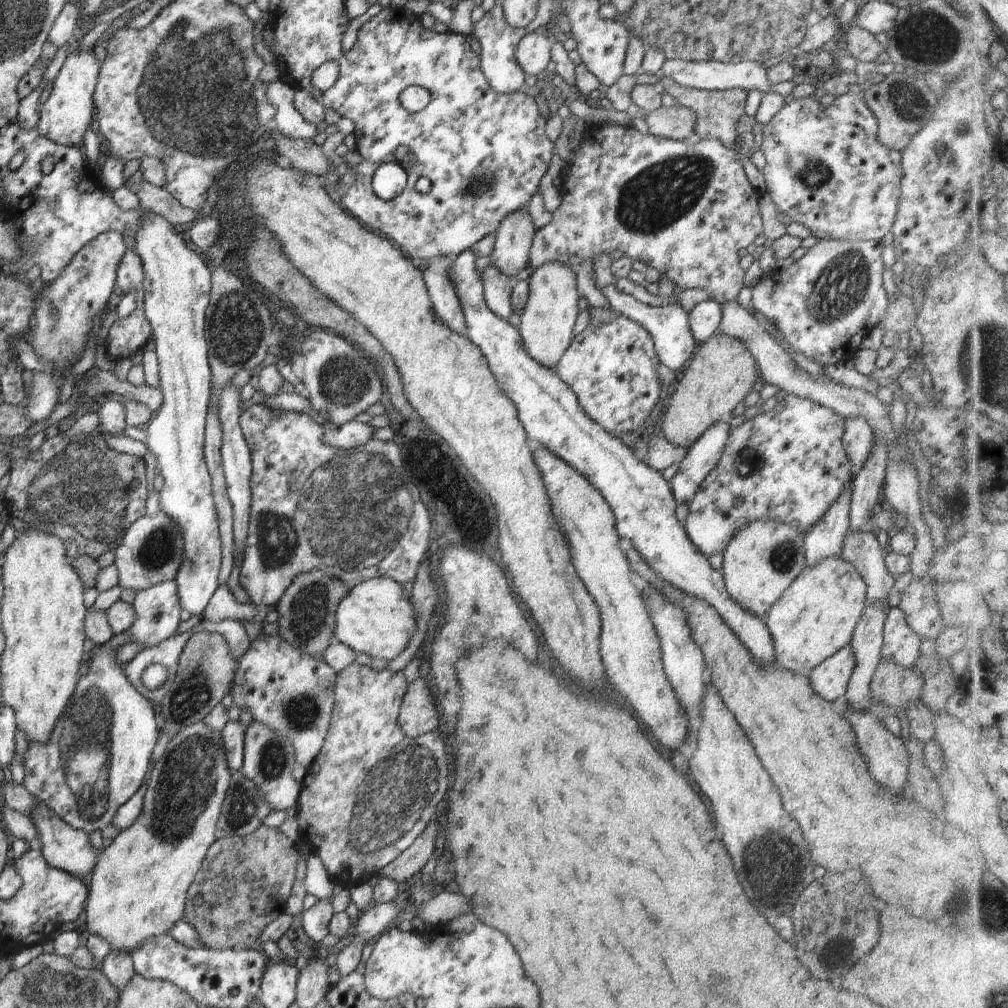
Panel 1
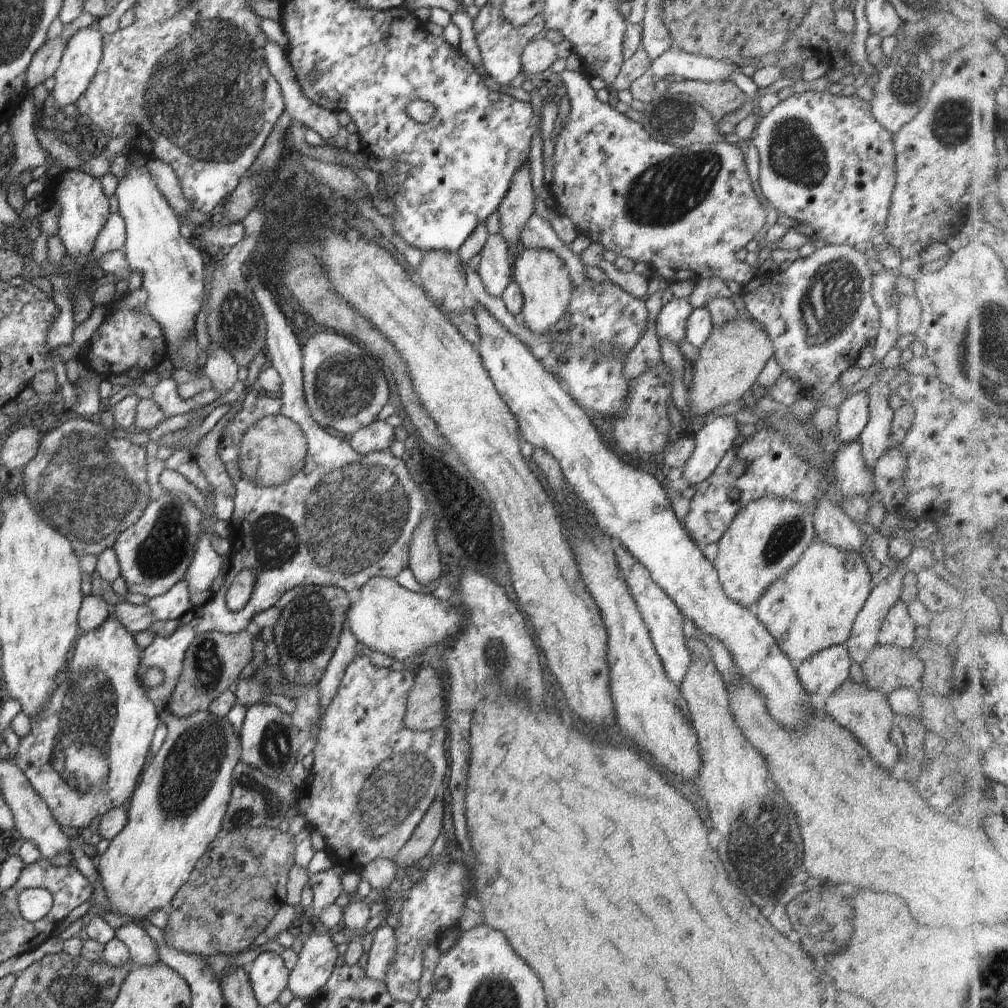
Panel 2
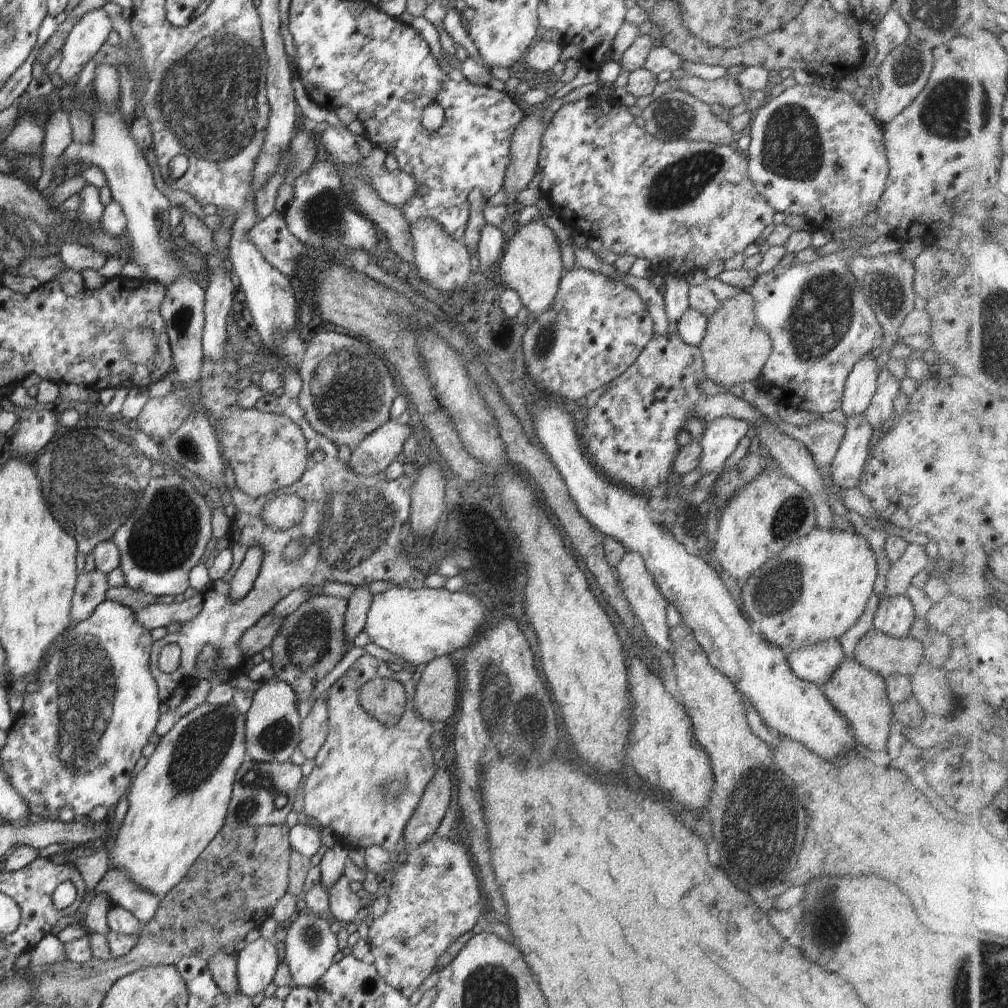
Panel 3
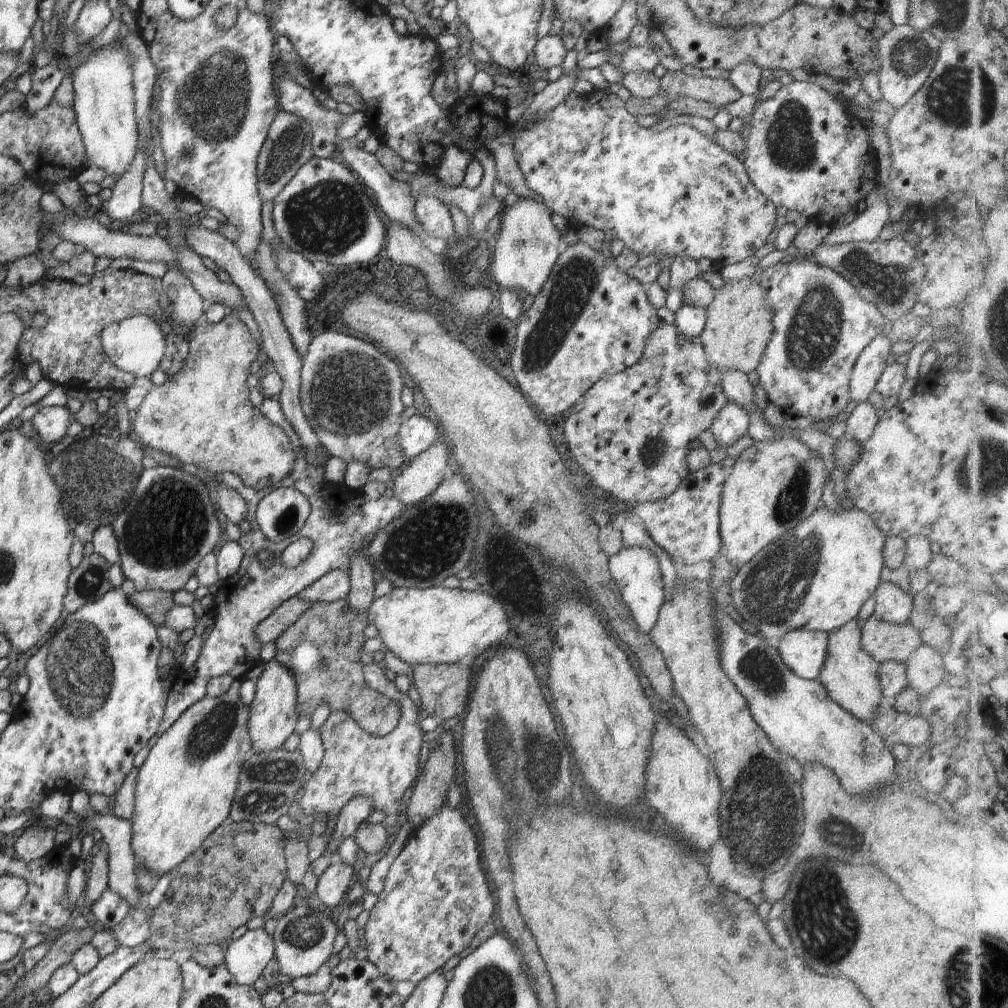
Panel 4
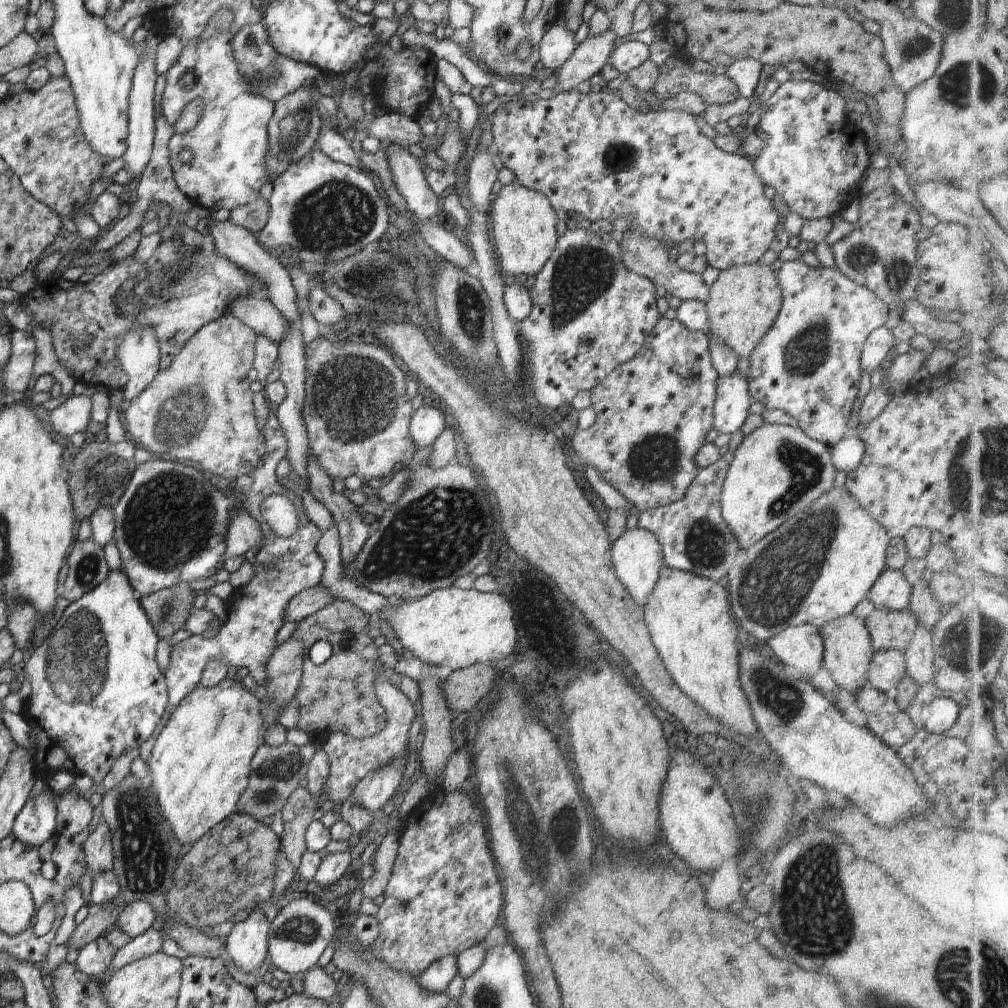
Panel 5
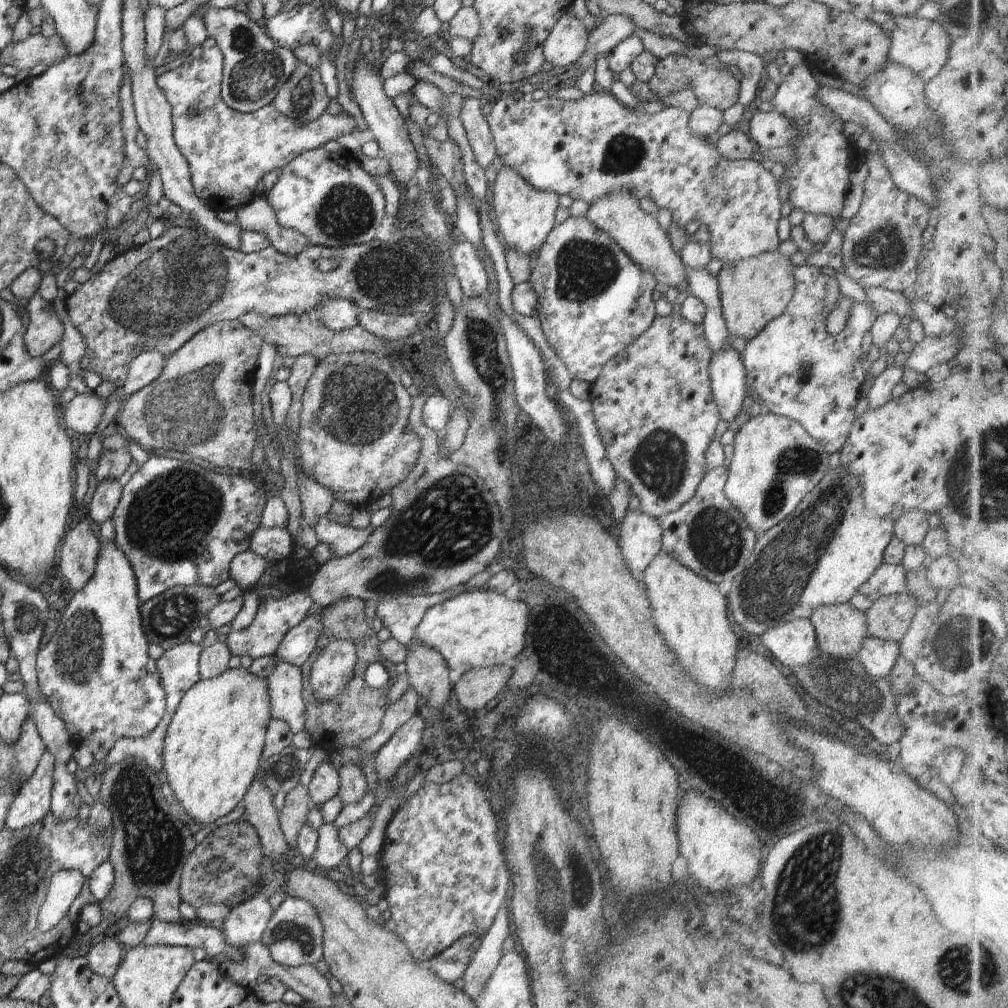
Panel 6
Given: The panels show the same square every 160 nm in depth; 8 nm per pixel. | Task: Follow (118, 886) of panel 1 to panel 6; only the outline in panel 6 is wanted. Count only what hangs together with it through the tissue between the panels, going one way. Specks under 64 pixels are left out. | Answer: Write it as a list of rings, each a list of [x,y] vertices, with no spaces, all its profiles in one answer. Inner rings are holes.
[[[243,667],[230,668],[211,679],[200,679],[186,691],[169,723],[164,739],[163,771],[167,774],[168,798],[182,806],[182,814],[190,816],[198,828],[214,822],[234,810],[244,798],[261,766],[265,734],[270,724],[271,702],[267,680]]]

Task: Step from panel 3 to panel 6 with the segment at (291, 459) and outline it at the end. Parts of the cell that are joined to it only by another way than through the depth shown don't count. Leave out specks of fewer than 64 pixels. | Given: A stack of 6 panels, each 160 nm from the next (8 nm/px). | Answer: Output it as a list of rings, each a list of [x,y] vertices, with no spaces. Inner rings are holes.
[[[240,319],[215,322],[213,325],[207,326],[192,338],[189,338],[188,342],[185,342],[184,346],[181,346],[175,353],[166,357],[162,374],[160,374],[154,382],[151,382],[148,386],[124,398],[119,421],[115,423],[114,426],[117,430],[121,431],[129,441],[140,444],[142,448],[150,452],[154,449],[167,450],[168,457],[173,458],[173,455],[170,453],[172,453],[172,450],[177,450],[178,452],[174,454],[174,458],[181,459],[176,455],[179,453],[181,456],[180,451],[182,451],[186,452],[186,456],[190,456],[189,461],[191,461],[191,456],[196,456],[196,458],[202,458],[202,460],[206,460],[206,462],[211,462],[214,466],[218,466],[218,468],[232,468],[232,470],[241,470],[244,474],[251,473],[253,467],[250,460],[252,460],[252,452],[254,452],[257,439],[257,432],[254,429],[255,417],[252,410],[252,383],[254,383],[255,380],[256,362],[258,362],[258,354],[262,344],[263,338],[256,331],[244,326]]]

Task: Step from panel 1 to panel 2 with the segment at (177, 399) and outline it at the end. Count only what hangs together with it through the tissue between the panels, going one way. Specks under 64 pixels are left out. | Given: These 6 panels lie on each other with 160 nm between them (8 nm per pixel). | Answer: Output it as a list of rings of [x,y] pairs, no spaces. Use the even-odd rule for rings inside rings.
[[[130,150],[127,156],[125,175],[118,181],[115,195],[118,200],[119,213],[125,220],[126,238],[122,248],[131,272],[142,274],[141,288],[146,290],[148,298],[145,309],[150,316],[161,326],[165,341],[169,346],[170,354],[188,339],[194,337],[196,315],[200,312],[204,298],[204,272],[203,268],[208,259],[208,254],[199,247],[194,240],[185,239],[180,235],[182,222],[168,204],[164,195],[158,190],[146,165],[136,165],[128,159],[138,154]],[[204,520],[203,530],[198,537],[192,562],[185,574],[190,596],[194,592],[210,590],[212,582],[218,578],[220,570],[222,570],[223,557],[214,551],[208,535],[205,533],[206,525],[207,520]]]

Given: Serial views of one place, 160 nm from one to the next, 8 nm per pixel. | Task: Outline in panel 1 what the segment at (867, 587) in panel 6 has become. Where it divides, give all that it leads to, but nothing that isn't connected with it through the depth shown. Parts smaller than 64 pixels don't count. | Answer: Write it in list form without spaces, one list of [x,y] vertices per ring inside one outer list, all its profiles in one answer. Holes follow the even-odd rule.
[[[900,607],[887,610],[883,628],[881,656],[905,669],[916,668],[920,652],[921,638],[908,626]]]

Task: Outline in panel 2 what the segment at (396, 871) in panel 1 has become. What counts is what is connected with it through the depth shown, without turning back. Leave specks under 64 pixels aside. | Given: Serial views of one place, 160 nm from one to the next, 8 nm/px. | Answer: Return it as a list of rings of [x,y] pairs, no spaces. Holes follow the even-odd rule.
[[[442,798],[436,799],[418,823],[411,837],[404,843],[394,862],[397,868],[410,867],[415,862],[429,858],[431,846],[442,832]]]

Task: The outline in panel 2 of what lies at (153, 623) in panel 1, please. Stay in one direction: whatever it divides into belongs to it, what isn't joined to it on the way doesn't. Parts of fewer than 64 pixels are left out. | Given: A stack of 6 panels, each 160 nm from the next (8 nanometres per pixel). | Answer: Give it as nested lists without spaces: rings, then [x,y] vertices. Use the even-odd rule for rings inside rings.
[[[184,580],[177,582],[166,594],[152,597],[146,605],[152,610],[155,622],[179,619],[193,607],[189,596],[189,586]]]

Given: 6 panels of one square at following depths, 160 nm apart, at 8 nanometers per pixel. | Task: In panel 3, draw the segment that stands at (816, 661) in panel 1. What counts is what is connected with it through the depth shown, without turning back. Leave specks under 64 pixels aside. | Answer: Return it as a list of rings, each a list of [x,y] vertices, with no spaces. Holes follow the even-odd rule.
[[[814,528],[807,535],[791,542],[786,549],[779,550],[779,553],[776,553],[775,557],[767,560],[765,565],[762,565],[760,569],[743,582],[741,586],[743,600],[742,611],[746,615],[746,618],[753,624],[754,629],[773,645],[779,646],[785,655],[791,650],[807,644],[814,644],[818,641],[828,639],[838,639],[846,630],[852,628],[858,618],[862,616],[864,610],[866,610],[866,602],[872,596],[872,586],[874,586],[874,580],[876,580],[876,576],[878,575],[876,572],[876,564],[877,562],[871,544],[865,539],[864,535],[857,533],[854,528],[850,532]]]

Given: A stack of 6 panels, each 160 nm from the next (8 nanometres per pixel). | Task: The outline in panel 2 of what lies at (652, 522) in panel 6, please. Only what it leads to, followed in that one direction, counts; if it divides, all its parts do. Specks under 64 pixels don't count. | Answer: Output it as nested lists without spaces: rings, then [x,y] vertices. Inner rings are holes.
[[[636,561],[631,570],[626,572],[625,575],[625,583],[637,604],[648,632],[650,632],[650,638],[662,661],[665,673],[678,686],[684,680],[684,675],[687,673],[691,661],[691,654],[685,643],[686,637],[682,633],[684,616],[666,592],[652,580],[648,569],[645,569],[644,565]]]

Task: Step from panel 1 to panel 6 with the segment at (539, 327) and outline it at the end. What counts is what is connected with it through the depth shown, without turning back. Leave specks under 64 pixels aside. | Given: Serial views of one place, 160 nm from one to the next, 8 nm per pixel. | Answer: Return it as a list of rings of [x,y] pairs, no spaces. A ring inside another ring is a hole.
[[[503,165],[498,170],[495,181],[491,184],[492,205],[490,215],[494,228],[502,234],[506,247],[512,247],[525,255],[537,251],[546,240],[556,223],[555,210],[558,208],[556,193],[542,192],[534,188],[511,166]]]

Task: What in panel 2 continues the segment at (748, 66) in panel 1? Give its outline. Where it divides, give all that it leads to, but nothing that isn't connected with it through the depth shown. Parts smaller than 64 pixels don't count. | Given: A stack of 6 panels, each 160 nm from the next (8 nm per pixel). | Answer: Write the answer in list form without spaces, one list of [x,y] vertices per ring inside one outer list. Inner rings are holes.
[[[670,48],[651,62],[649,70],[657,79],[676,76],[684,81],[716,82],[729,80],[733,70],[740,67],[724,61],[692,53],[685,53],[678,48]]]

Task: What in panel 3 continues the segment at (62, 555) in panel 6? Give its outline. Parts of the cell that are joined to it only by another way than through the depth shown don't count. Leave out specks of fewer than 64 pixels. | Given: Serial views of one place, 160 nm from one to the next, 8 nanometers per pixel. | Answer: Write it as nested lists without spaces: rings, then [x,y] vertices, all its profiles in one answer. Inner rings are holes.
[[[95,568],[89,572],[85,570],[79,572],[69,612],[73,622],[85,621],[95,611],[95,608],[107,599],[105,594],[109,587],[107,575],[101,570]]]

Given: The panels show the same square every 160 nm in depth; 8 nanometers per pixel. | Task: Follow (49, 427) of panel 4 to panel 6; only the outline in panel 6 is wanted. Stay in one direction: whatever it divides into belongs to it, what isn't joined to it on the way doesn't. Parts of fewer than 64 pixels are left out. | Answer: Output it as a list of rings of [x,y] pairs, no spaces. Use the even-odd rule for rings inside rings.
[[[80,393],[61,406],[62,424],[68,433],[92,435],[104,414],[106,404],[96,393]]]

